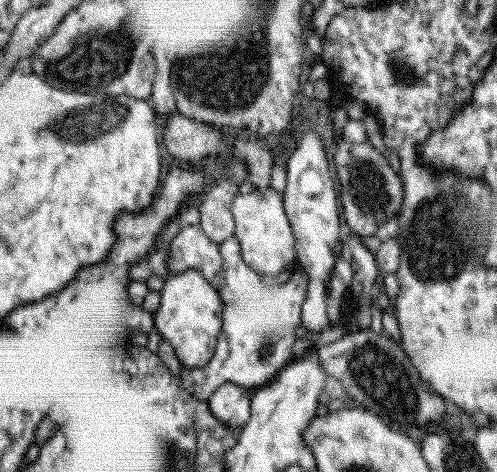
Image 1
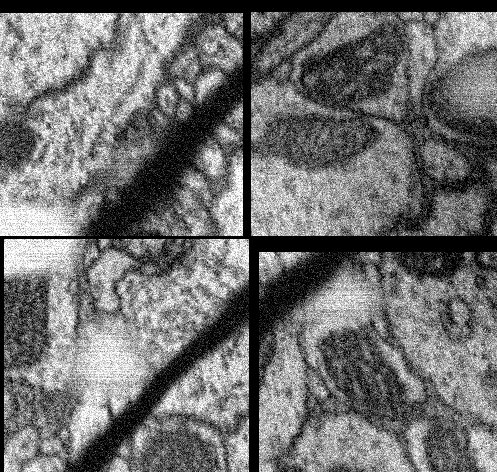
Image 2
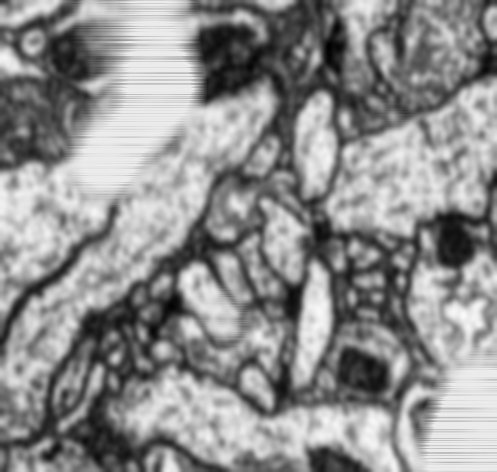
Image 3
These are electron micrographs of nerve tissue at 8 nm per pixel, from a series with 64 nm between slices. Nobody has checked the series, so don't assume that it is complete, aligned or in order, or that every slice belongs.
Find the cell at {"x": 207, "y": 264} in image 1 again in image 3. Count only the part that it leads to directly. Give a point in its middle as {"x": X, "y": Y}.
{"x": 230, "y": 269}

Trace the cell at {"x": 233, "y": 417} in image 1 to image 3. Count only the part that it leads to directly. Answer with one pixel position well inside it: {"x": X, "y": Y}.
{"x": 254, "y": 384}

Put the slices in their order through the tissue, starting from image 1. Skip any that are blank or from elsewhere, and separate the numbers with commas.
1, 2, 3

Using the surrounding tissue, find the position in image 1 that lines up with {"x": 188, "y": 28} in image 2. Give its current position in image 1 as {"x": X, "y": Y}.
{"x": 167, "y": 231}

